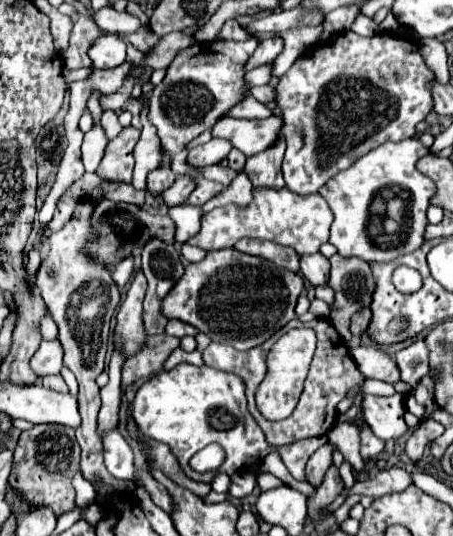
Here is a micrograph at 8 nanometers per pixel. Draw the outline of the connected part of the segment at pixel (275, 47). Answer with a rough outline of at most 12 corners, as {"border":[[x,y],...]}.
{"border":[[283,38],[261,40],[247,70],[273,62],[283,50]]}

